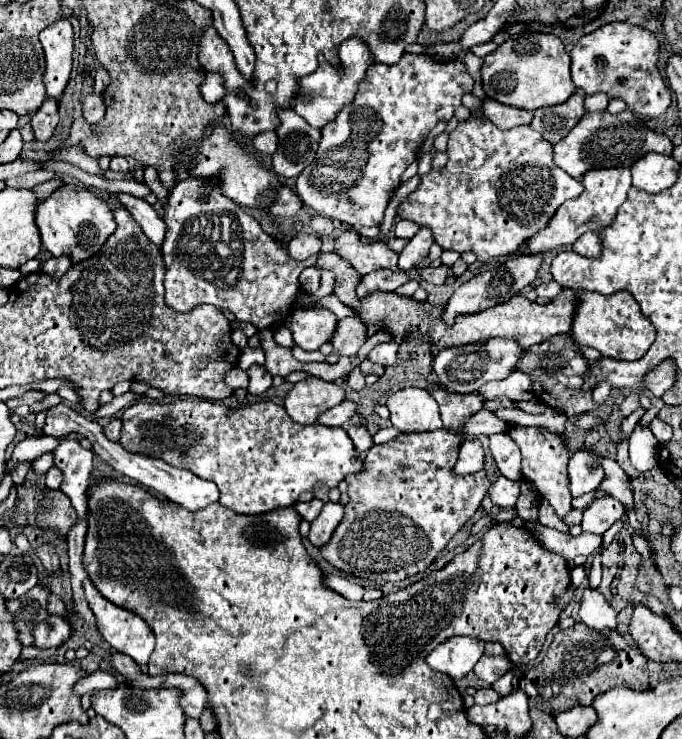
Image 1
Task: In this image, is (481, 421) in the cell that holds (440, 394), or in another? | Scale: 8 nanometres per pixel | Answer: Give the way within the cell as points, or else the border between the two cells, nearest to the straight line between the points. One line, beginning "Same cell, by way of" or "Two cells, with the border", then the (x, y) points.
Two cells, with the border (462, 435), (463, 427), (466, 425), (466, 422), (469, 421), (469, 419), (473, 417), (475, 413), (477, 413), (477, 411), (484, 409)

